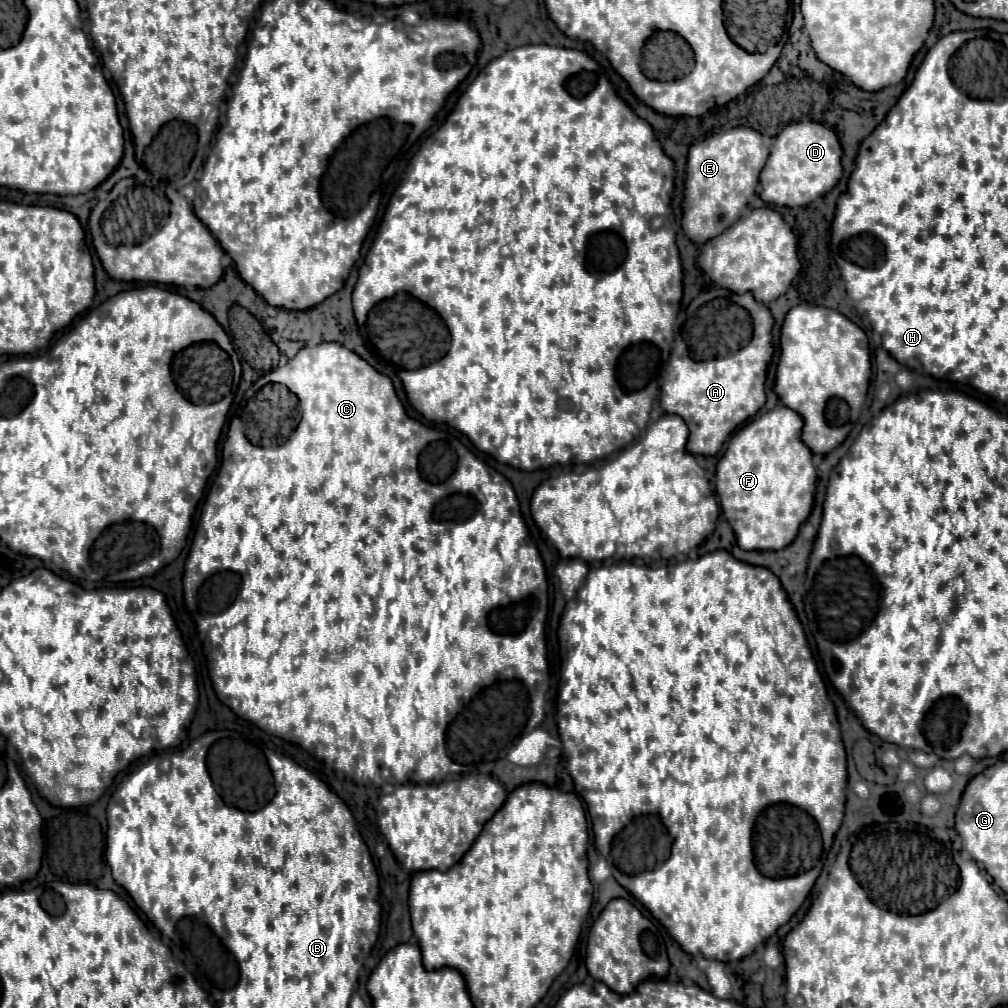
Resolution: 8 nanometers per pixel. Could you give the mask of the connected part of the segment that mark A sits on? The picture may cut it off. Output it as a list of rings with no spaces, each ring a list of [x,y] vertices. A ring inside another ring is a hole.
[[[712,287],[708,291],[702,291],[686,307],[686,321],[674,339],[674,349],[670,353],[670,361],[662,379],[660,407],[664,413],[678,415],[686,421],[690,429],[690,437],[686,443],[688,453],[702,457],[716,455],[724,441],[736,431],[736,427],[764,405],[766,369],[774,351],[770,329],[772,315],[768,307],[764,303],[758,303],[750,293],[738,295],[726,289]]]

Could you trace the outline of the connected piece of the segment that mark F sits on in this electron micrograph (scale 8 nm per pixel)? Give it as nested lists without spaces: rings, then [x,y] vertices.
[[[778,405],[748,421],[732,439],[716,465],[716,493],[740,549],[778,551],[794,541],[814,501],[816,469],[810,449],[800,441],[802,417]]]

